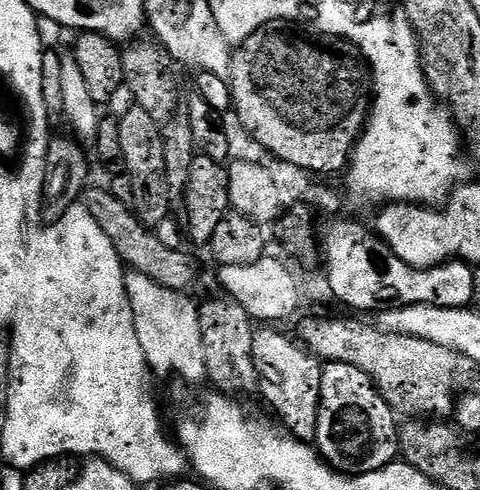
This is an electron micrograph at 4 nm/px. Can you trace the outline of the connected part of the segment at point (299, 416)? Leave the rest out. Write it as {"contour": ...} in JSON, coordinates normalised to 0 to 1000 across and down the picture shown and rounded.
{"contour":[[[540,669],[527,686],[523,724],[540,761],[540,804],[573,835],[571,851],[588,863],[596,884],[625,902],[648,906],[654,904],[660,882],[675,741],[613,688],[596,690],[573,673],[579,671]]]}

